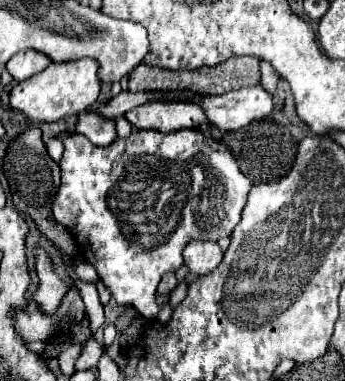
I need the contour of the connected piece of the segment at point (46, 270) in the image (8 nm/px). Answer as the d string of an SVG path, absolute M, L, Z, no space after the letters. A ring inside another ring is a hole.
M43 246L35 250L35 268L39 276L39 284L33 292L33 300L39 304L39 310L47 316L57 314L63 296L69 292L69 282L53 272L53 260L45 252Z

